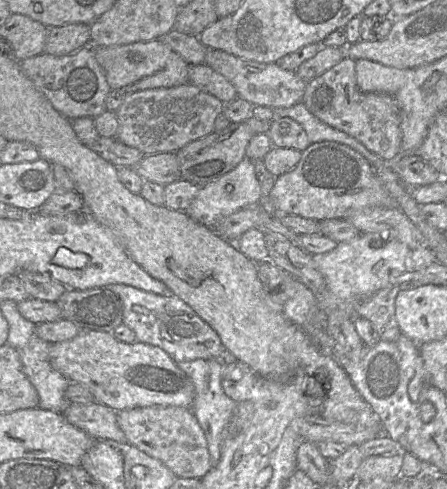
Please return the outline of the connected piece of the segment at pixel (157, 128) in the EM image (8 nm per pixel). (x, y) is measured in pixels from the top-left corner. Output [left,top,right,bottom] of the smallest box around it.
[115,83,225,155]

